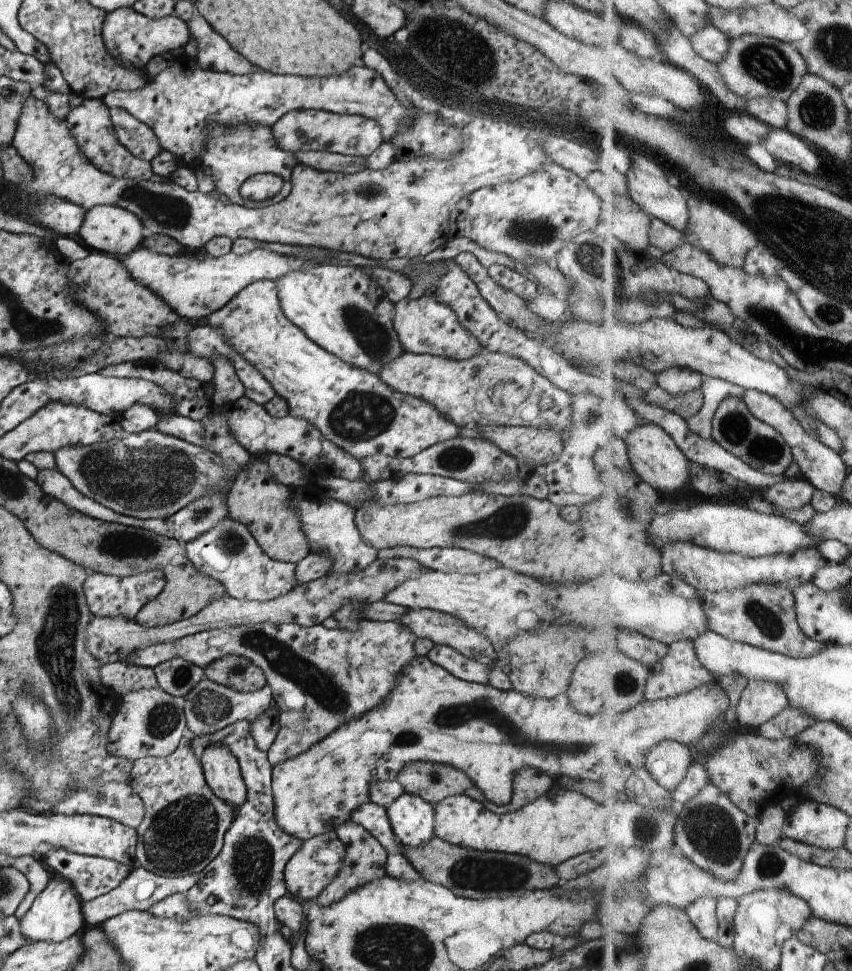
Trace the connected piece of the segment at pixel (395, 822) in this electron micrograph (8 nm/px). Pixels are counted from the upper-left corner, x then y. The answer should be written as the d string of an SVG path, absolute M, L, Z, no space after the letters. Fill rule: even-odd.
M405 792L390 803L387 815L402 845L417 847L434 837L433 805L422 797Z

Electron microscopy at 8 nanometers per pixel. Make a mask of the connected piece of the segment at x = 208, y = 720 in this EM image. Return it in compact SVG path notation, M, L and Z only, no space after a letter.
M206 676L183 698L183 709L190 735L208 735L238 721L255 721L274 704L273 690L266 685L253 693L240 692L211 681Z

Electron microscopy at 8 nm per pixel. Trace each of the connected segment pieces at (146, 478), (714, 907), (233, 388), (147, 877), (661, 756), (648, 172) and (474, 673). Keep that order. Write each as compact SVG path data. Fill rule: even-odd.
M154 428L146 429L140 433L130 433L125 437L121 437L118 434L110 441L100 441L94 443L93 445L86 445L85 447L64 447L57 450L54 453L54 456L57 466L56 469L68 478L68 480L70 480L70 482L74 485L74 488L79 490L85 497L94 499L96 502L103 504L106 508L109 508L118 514L126 515L127 517L136 517L137 519L142 520L168 518L170 515L176 514L176 512L178 512L181 508L188 506L196 499L205 497L206 495L211 495L215 491L220 491L223 487L226 487L229 484L229 472L223 465L221 456L214 452L214 450L180 440L179 438L174 438L173 436L167 434L162 434Z
M714 895L704 897L691 904L688 912L707 939L718 940L721 933L719 898L716 898Z
M224 357L212 358L215 373L212 380L213 392L210 395L212 405L225 407L245 396L245 386L238 378L233 364Z
M134 866L134 870L122 881L120 886L111 890L108 894L99 896L94 900L82 903L82 912L87 927L100 927L109 918L121 915L126 911L148 911L151 906L170 895L185 893L198 882L198 873L190 873L184 876L163 877L143 867Z
M666 739L650 751L647 765L654 776L672 791L684 782L695 763L690 747L689 744Z
M634 154L634 162L628 160L624 162L626 170L630 176L631 192L630 196L654 217L665 220L668 224L689 233L689 226L692 222L691 206L689 203L690 196L682 186L676 187L666 176L666 172L648 156Z
M434 645L427 657L442 666L453 677L463 681L488 685L488 667L477 660L465 657L457 650L446 645Z

